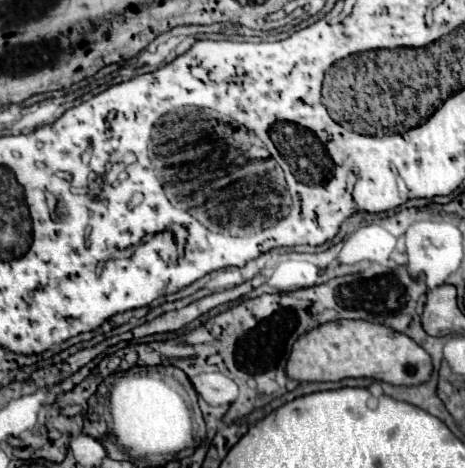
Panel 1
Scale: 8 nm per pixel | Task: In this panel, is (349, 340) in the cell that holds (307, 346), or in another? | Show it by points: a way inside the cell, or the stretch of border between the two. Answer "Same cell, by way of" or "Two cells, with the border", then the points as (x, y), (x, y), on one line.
Same cell, by way of (342, 339)

